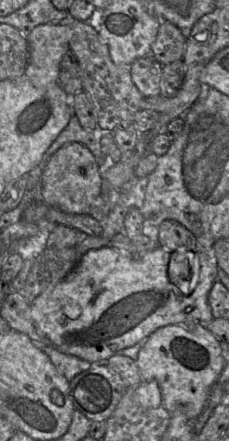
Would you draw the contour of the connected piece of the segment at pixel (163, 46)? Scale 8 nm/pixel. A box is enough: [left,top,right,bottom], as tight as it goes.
[151,21,187,66]

